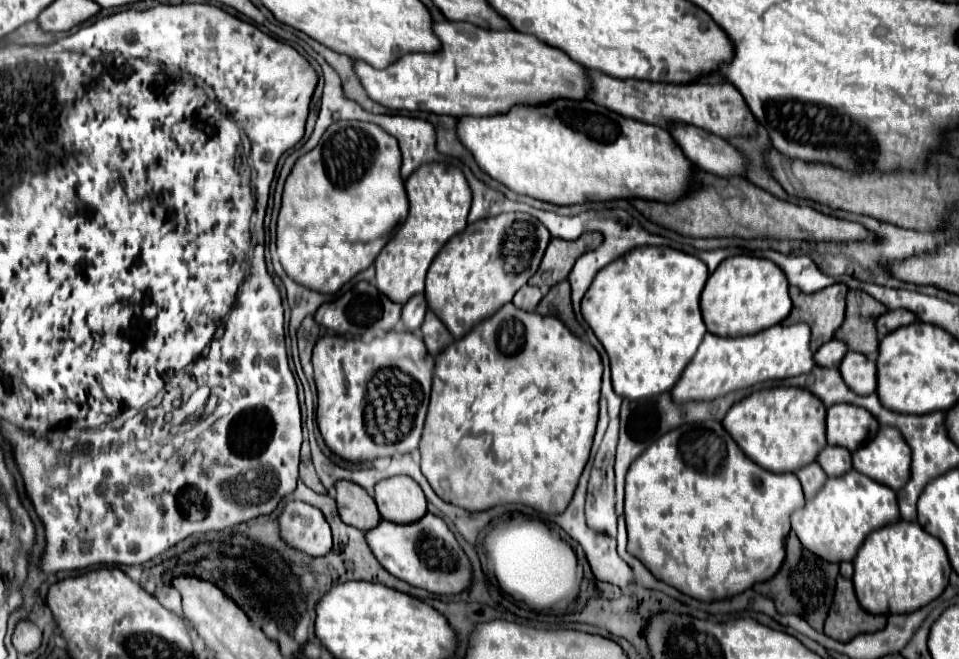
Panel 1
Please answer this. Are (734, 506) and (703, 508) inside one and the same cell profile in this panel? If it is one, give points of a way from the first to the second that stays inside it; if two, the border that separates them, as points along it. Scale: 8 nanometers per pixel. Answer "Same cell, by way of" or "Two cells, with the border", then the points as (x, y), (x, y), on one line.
Same cell, by way of (719, 513)

